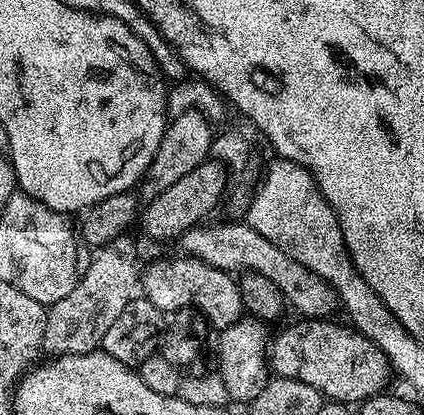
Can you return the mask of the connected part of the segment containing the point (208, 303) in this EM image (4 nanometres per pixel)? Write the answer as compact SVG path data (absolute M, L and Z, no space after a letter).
M180 257L157 262L149 271L147 269L144 271L143 297L155 308L164 312L181 310L184 306L194 306L199 313L205 314L206 320L217 332L241 321L243 309L238 279L232 273L216 270L215 267L208 266L206 262L201 262L197 258Z

